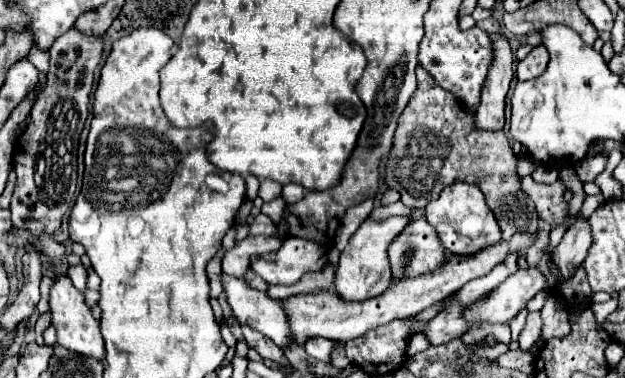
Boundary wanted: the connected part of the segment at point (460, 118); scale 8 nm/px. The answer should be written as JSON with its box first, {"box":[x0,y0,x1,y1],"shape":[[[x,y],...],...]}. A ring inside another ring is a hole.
{"box":[386,66,538,240],"shape":[[[422,66],[416,68],[416,74],[418,90],[398,118],[394,146],[386,162],[386,186],[398,190],[402,196],[400,200],[406,206],[424,208],[452,182],[476,184],[494,212],[504,240],[510,240],[518,232],[534,234],[538,226],[536,206],[520,188],[520,176],[516,174],[518,156],[514,154],[506,134],[502,130],[478,130],[474,126],[474,116],[464,112],[454,94],[434,84],[434,78],[422,70]]]}

